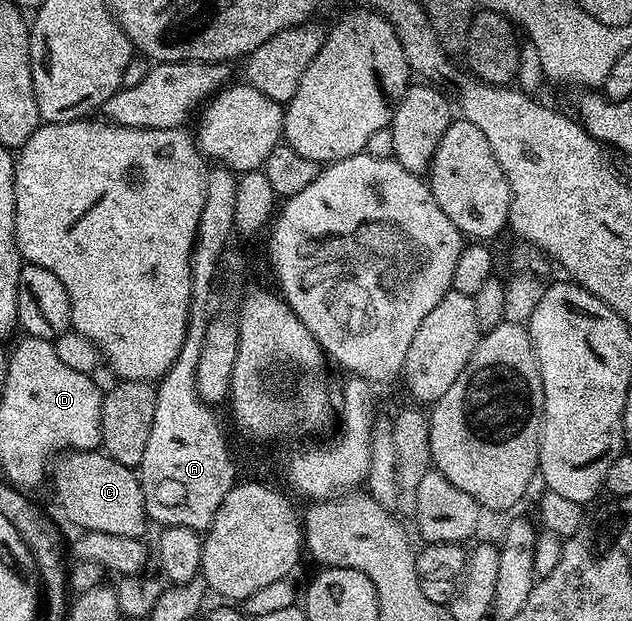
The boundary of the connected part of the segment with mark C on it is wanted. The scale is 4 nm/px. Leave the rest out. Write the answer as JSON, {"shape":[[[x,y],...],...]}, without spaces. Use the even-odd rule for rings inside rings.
{"shape":[[[70,450],[57,457],[52,480],[53,476],[58,504],[63,514],[75,524],[75,529],[124,534],[124,538],[145,537],[146,503],[142,497],[142,481],[135,469],[126,468],[101,450]]]}

